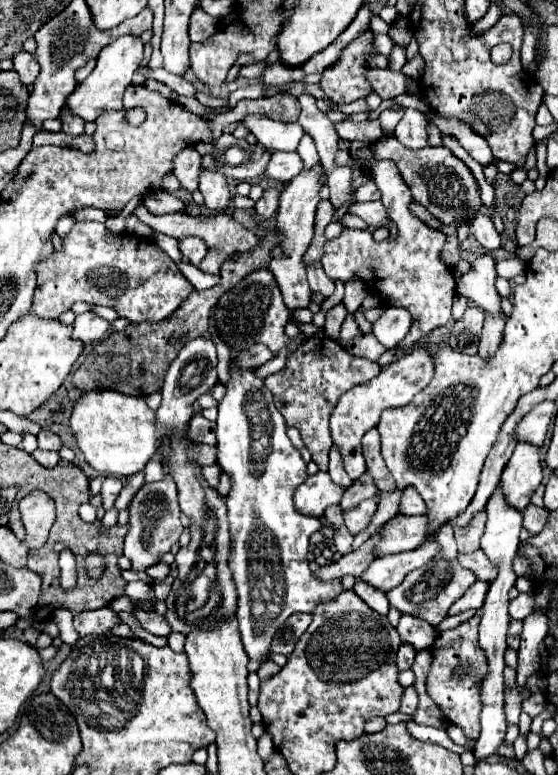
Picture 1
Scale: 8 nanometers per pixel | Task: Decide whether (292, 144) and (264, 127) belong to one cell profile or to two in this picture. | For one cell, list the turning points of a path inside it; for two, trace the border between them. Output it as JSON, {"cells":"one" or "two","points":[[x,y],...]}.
{"cells":"one","points":[[278,136]]}

